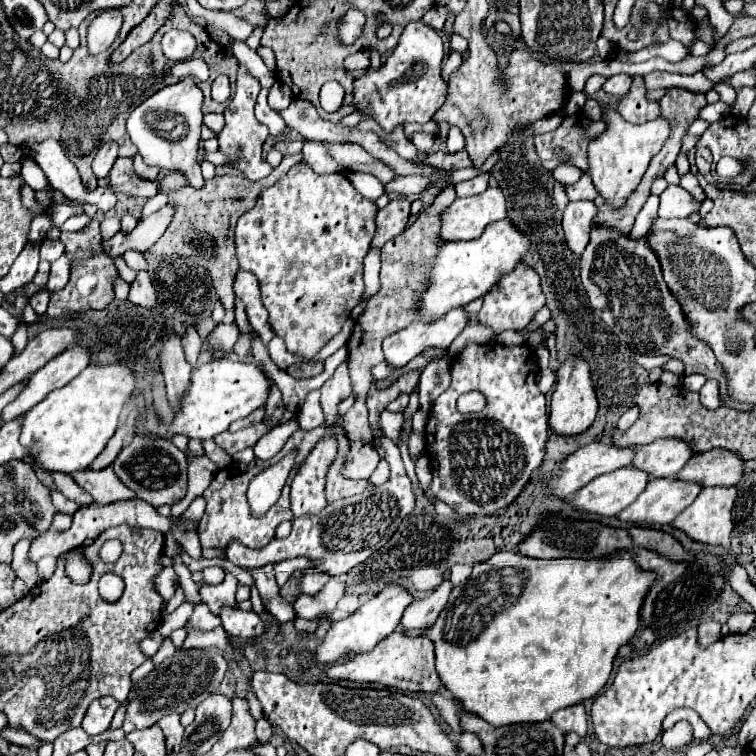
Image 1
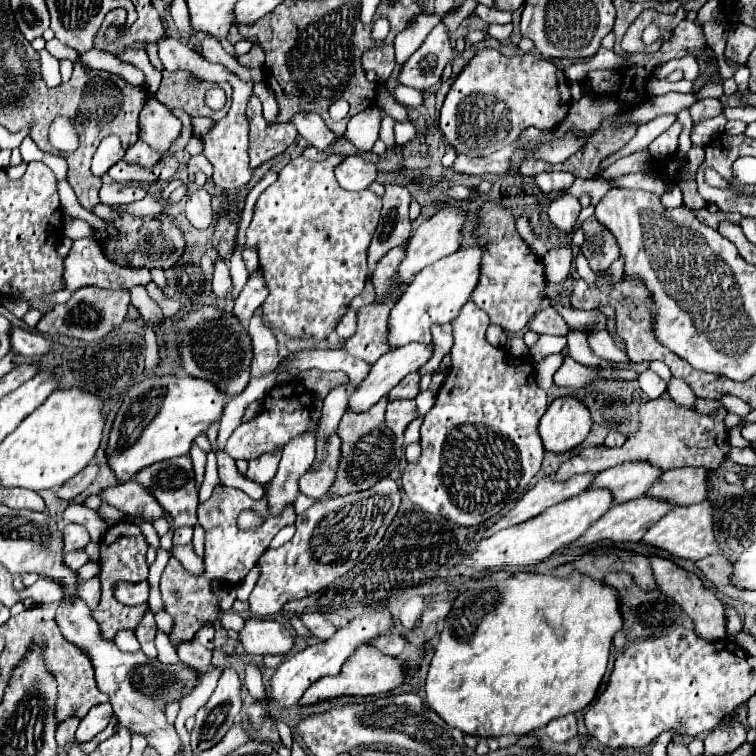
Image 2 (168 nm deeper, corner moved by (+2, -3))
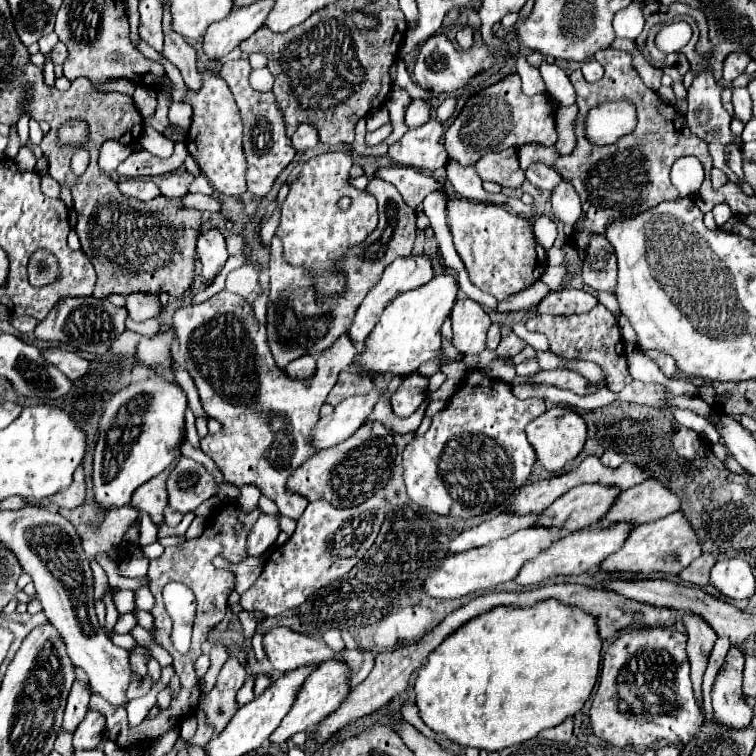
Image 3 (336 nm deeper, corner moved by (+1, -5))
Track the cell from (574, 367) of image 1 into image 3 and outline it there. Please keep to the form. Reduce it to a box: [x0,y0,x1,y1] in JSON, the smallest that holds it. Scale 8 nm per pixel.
[525,407,587,471]

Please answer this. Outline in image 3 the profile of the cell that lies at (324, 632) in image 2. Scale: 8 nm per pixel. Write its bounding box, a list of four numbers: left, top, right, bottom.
[323,628,346,652]

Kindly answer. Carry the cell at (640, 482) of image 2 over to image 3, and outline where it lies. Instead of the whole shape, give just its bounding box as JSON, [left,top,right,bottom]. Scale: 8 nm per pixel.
[535,483,619,533]

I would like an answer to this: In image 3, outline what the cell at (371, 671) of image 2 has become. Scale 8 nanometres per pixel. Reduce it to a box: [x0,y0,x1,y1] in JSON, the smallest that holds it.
[271,659,351,743]

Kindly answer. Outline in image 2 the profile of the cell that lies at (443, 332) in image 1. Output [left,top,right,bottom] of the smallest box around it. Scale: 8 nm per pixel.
[348,345,432,413]

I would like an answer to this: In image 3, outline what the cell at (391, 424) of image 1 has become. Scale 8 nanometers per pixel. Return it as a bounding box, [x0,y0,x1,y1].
[391,373,427,417]

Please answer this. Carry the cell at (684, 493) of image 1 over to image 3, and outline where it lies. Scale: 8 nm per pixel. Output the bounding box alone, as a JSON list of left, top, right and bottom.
[515,523,635,585]

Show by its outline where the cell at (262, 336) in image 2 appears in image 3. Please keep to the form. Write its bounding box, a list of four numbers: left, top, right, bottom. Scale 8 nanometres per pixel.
[253,293,267,325]

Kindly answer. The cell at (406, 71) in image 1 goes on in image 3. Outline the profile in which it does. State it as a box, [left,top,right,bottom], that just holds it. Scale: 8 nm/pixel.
[415,9,493,93]

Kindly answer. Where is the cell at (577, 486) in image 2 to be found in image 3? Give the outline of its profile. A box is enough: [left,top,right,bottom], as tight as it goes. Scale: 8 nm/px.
[449,511,543,553]

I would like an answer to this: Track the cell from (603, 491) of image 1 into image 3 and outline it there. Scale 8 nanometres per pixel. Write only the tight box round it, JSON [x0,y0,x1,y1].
[425,527,565,599]

